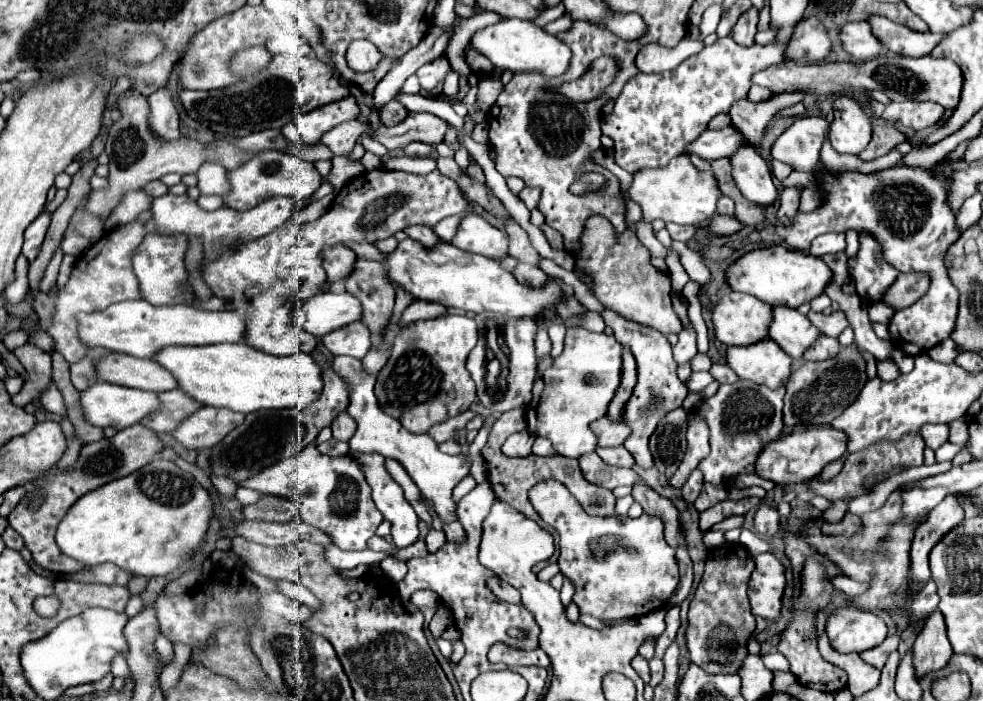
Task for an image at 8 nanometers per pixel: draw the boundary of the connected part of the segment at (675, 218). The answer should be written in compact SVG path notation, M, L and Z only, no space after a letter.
M678 155L666 167L644 169L632 175L628 191L620 191L624 199L624 217L628 215L628 203L634 201L642 209L642 221L652 223L654 219L678 223L678 225L702 225L716 213L716 201L720 189L712 173L700 173L688 159L688 155Z

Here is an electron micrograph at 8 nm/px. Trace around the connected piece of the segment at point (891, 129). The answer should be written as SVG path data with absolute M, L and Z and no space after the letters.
M878 121L874 123L874 133L872 133L872 141L870 145L864 149L864 153L860 153L858 157L862 161L872 161L872 159L878 159L882 155L886 155L888 151L892 151L898 143L902 143L906 137L904 133L900 133L894 125L890 123L884 123L884 121Z

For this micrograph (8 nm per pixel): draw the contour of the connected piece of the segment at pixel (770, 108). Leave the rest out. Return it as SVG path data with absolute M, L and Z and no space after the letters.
M794 91L794 93L780 93L774 99L768 99L762 103L752 103L748 99L742 99L732 105L730 117L732 117L732 123L736 123L740 131L744 131L744 137L748 139L748 143L758 147L766 137L766 129L774 113L778 113L778 109L786 109L790 105L804 101L804 97L806 93Z

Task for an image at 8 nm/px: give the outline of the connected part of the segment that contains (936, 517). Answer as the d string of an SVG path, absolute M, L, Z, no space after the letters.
M948 495L938 507L934 507L924 523L916 529L914 541L912 541L912 581L914 587L920 589L930 579L928 569L928 553L930 549L940 541L944 533L948 533L952 527L956 527L964 519L964 509L960 503L956 503L956 495Z

